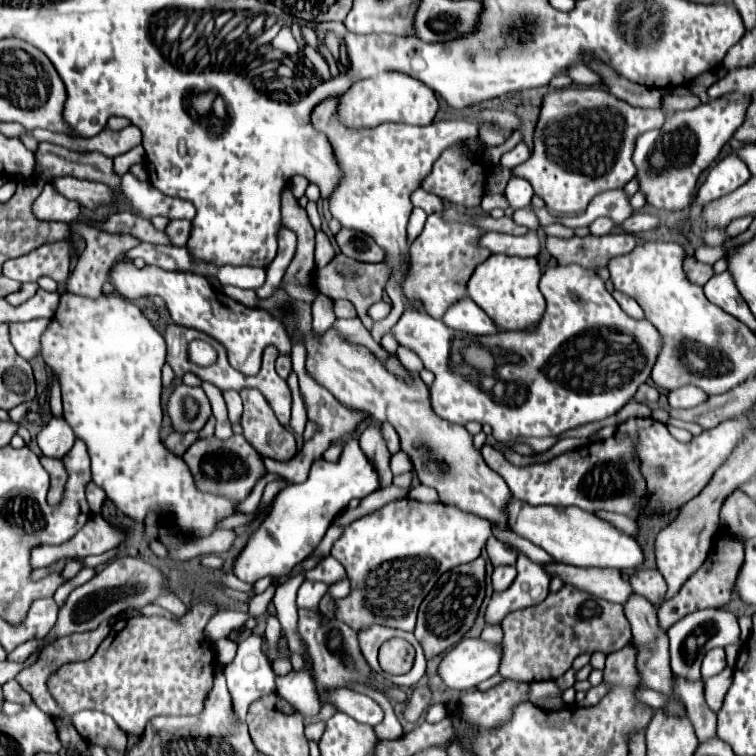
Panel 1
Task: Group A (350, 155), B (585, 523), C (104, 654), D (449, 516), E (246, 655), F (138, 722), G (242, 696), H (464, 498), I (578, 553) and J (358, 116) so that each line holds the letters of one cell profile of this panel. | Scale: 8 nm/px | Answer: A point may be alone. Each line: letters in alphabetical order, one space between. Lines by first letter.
A
B I
C F
D
E G
H
J

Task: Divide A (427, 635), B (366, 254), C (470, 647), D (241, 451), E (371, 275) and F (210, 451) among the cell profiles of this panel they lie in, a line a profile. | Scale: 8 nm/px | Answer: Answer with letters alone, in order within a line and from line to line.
A
B
C
D F
E

